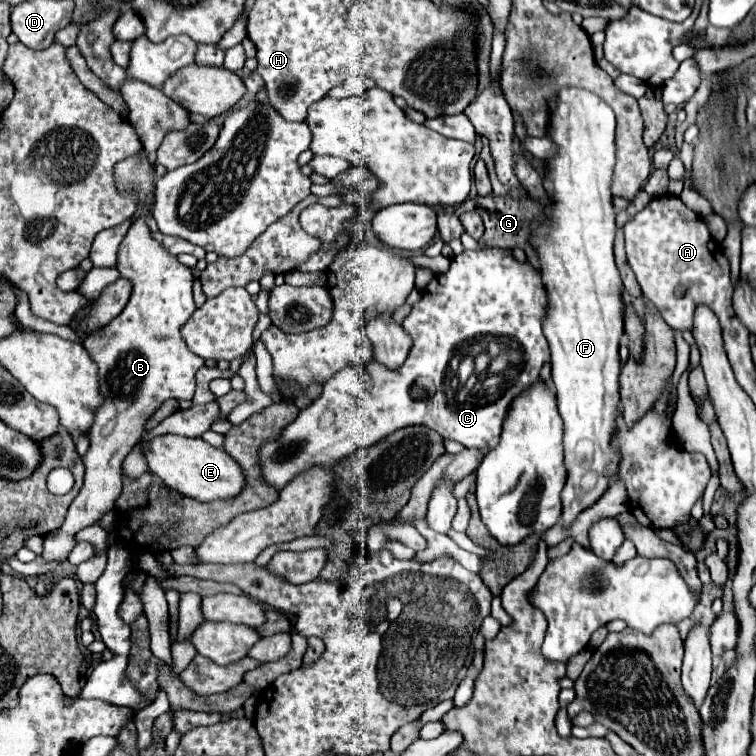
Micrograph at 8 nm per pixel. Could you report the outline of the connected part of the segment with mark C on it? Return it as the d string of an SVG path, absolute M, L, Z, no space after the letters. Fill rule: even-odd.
M484 248L484 250L478 250L478 252L464 250L462 254L454 256L454 258L450 260L450 268L448 268L446 272L442 272L442 274L436 274L436 276L430 280L430 284L428 284L428 286L424 288L424 292L422 292L420 302L414 304L410 316L404 320L404 330L406 330L406 334L412 338L412 348L410 348L410 354L408 354L404 366L400 366L398 370L388 370L388 368L384 368L382 364L378 364L376 360L372 360L372 362L366 366L364 372L358 372L356 368L344 368L344 370L340 370L330 382L326 382L326 386L324 386L324 390L322 390L322 396L318 398L316 404L312 404L312 406L308 406L306 410L302 410L302 412L298 414L298 418L282 432L282 436L280 436L278 440L266 442L266 444L262 446L260 464L262 464L262 474L264 474L266 482L270 482L276 490L280 490L280 488L282 488L284 484L288 484L298 472L306 472L308 468L314 468L314 466L326 466L326 464L330 464L330 462L338 462L338 460L342 460L344 456L350 456L352 452L356 452L358 448L368 448L368 446L376 444L378 440L386 438L388 434L392 434L392 432L396 432L396 430L400 430L400 428L406 428L406 426L426 426L426 428L430 428L430 430L436 430L442 438L456 440L456 442L460 442L460 444L464 444L464 446L468 446L468 448L478 448L478 450L482 450L482 452L486 454L490 448L494 448L494 446L498 444L498 438L500 438L500 432L502 432L502 420L504 420L504 416L506 416L506 412L508 412L510 402L512 402L522 390L526 390L530 384L534 384L534 382L538 380L540 368L544 366L544 362L550 360L548 342L546 342L546 338L544 338L544 334L542 334L542 318L544 318L544 314L546 314L546 300L544 300L544 298L546 298L546 292L544 292L544 286L542 286L542 282L540 282L540 274L538 274L530 264L518 264L510 254L504 254L504 250L500 250L500 248ZM486 334L492 334L492 336L506 336L506 338L514 340L514 342L520 346L522 362L516 364L516 374L506 374L506 378L498 378L498 390L486 390L486 388L484 388L484 376L486 376L486 372L488 372L488 366L480 366L480 356L478 356L478 352L476 352L476 344L478 344L480 336L486 336ZM466 358L472 358L472 360L474 360L474 362L472 362L472 364L474 364L474 370L470 370L470 376L468 376L468 378L462 378L462 376L460 376L460 364L462 364L462 360L466 360Z

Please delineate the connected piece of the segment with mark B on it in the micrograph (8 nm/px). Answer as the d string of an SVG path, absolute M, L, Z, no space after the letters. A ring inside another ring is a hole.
M142 152L142 156L132 156L130 160L120 162L116 168L116 180L118 180L120 190L128 192L134 188L136 196L138 196L138 212L132 218L130 232L126 234L124 242L118 248L118 270L120 270L122 278L132 282L132 296L130 296L126 308L108 326L90 334L84 340L86 352L98 364L98 384L100 384L100 392L104 396L104 402L94 412L94 424L90 428L90 448L82 456L82 462L86 464L84 486L82 486L80 494L72 500L64 524L52 536L44 538L42 556L46 560L56 560L56 562L64 562L70 556L72 548L76 546L76 534L80 530L84 530L92 524L98 524L106 512L114 510L114 502L122 492L122 462L130 454L130 450L140 442L148 416L152 416L154 410L160 408L160 404L168 398L192 400L194 388L196 388L196 372L198 372L198 368L204 366L204 360L188 350L188 346L180 334L182 326L188 322L188 318L196 310L194 300L192 300L192 270L188 266L180 264L176 256L168 254L156 240L152 240L150 228L146 226L148 212L144 212L144 200L148 194L154 192L154 184L156 184L154 182L154 166L148 162L146 152Z

